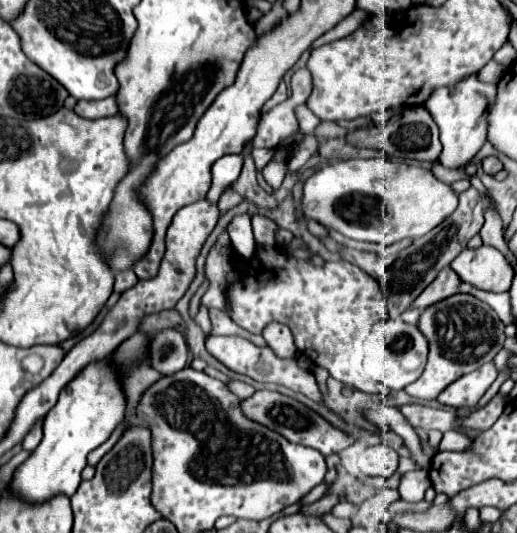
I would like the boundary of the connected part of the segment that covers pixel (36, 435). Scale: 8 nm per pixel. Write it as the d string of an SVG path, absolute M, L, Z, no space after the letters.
M38 420L38 422L32 426L32 430L26 434L26 438L22 440L22 448L24 448L24 450L34 450L34 448L40 444L40 440L42 440L42 422L44 422L44 420Z

